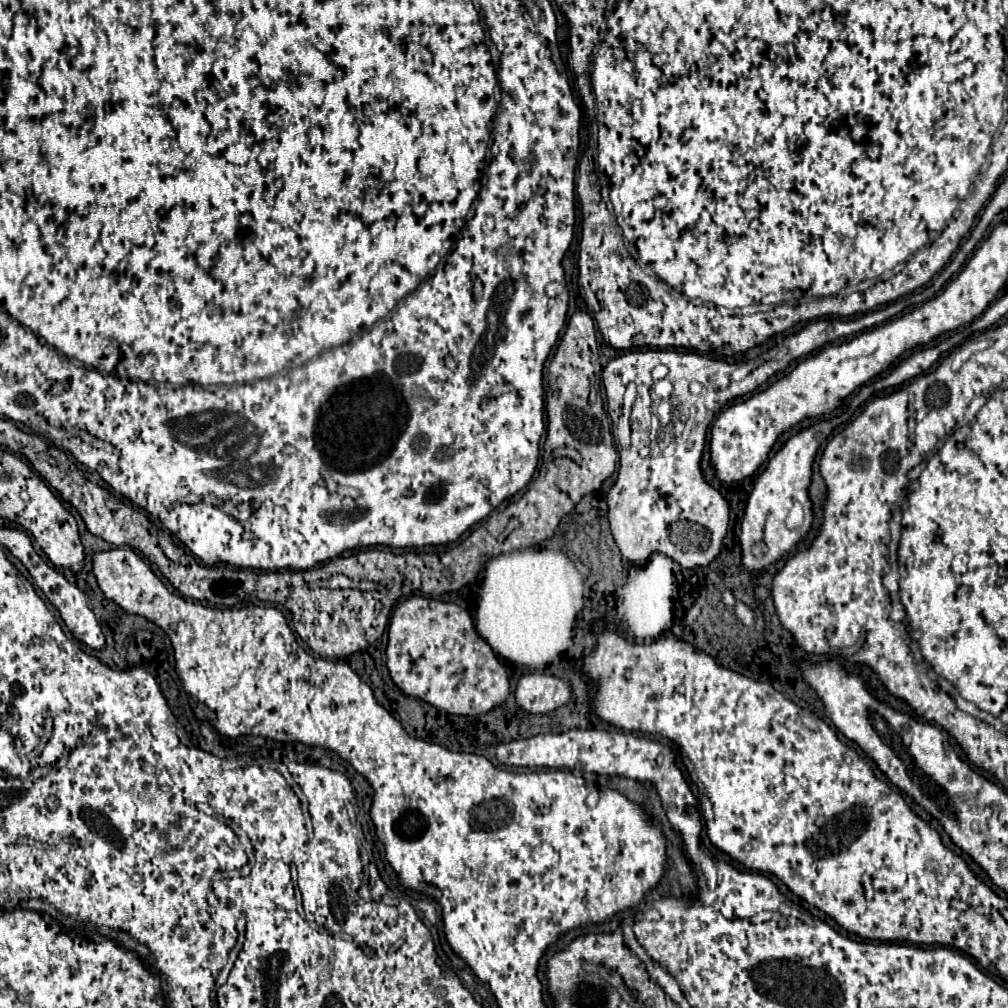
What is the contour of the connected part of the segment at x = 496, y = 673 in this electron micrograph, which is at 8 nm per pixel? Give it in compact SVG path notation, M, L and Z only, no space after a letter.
M410 596L400 602L388 624L386 666L394 684L446 714L478 716L500 706L510 684L490 644L476 632L468 610L452 602Z

